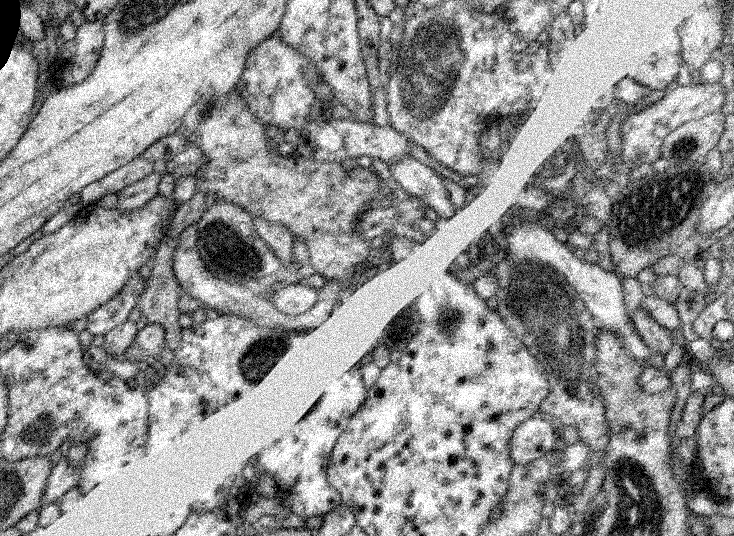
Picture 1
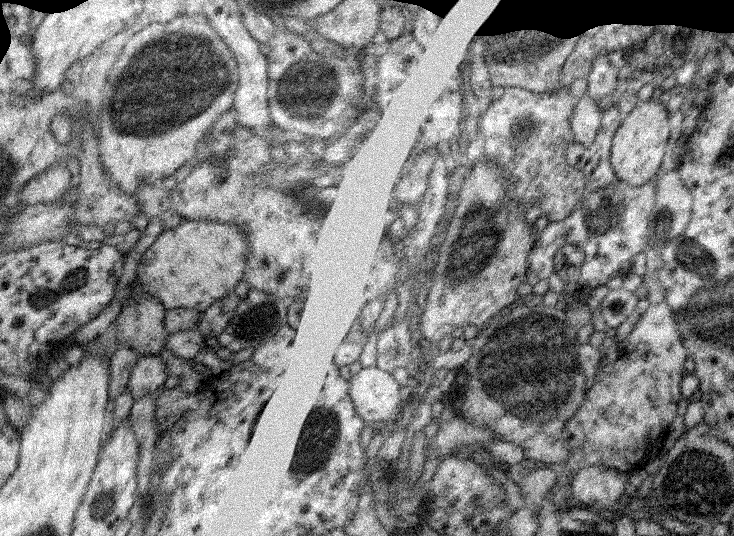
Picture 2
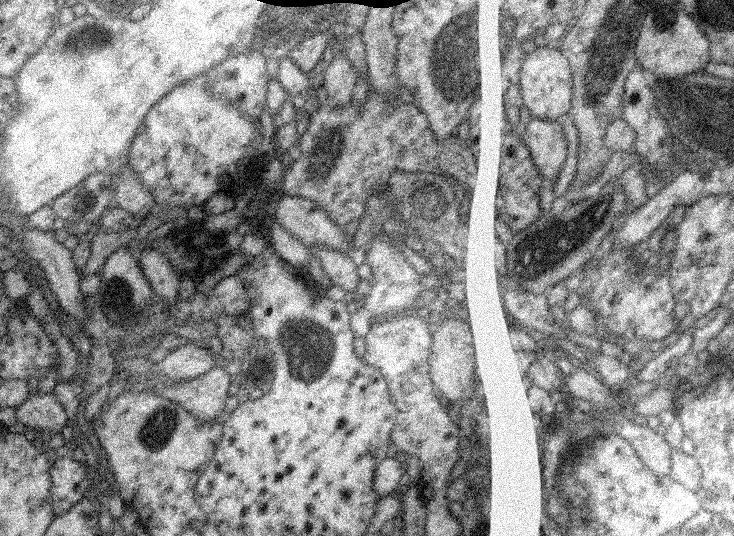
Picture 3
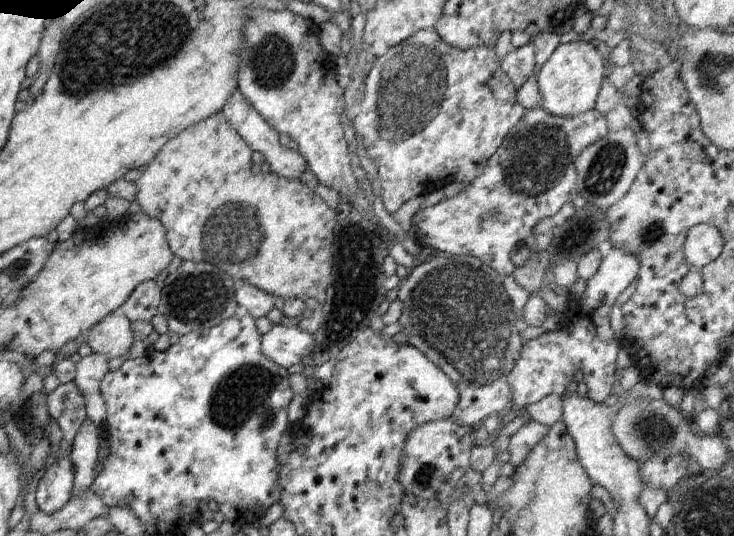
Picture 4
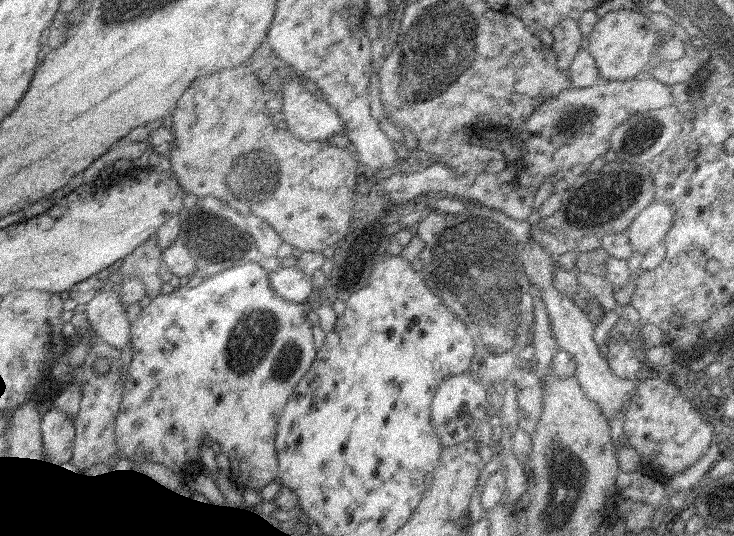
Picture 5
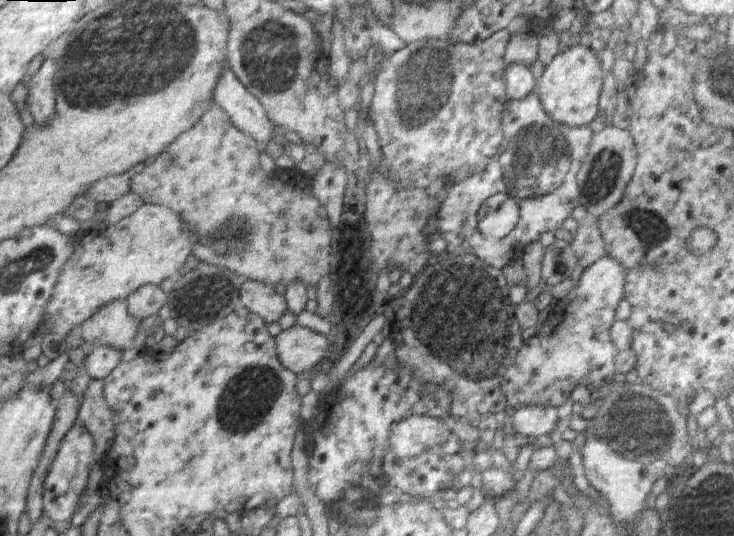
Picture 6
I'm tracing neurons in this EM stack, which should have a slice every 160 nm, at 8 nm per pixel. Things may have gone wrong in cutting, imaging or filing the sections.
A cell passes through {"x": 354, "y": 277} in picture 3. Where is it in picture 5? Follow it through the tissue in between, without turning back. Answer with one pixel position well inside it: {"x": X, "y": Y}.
{"x": 318, "y": 30}

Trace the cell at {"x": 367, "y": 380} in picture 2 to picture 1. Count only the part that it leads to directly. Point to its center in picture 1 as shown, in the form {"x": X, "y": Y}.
{"x": 294, "y": 299}

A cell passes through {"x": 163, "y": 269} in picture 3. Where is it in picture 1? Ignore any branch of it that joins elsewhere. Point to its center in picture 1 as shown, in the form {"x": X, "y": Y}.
{"x": 279, "y": 238}

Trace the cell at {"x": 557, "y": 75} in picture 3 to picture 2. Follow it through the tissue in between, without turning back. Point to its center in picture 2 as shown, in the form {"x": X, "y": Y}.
{"x": 637, "y": 151}

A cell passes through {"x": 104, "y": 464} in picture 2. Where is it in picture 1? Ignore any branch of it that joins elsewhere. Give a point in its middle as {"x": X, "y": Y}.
{"x": 63, "y": 477}

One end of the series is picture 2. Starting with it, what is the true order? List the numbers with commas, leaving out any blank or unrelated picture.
2, 6, 4, 5, 1, 3

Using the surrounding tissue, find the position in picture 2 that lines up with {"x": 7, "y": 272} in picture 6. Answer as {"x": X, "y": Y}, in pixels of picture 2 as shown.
{"x": 36, "y": 285}

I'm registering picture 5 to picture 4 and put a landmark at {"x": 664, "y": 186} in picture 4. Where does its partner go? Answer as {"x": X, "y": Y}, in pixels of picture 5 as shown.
{"x": 691, "y": 160}

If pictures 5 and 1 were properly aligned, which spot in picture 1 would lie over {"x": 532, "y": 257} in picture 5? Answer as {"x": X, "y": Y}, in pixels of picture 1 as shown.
{"x": 595, "y": 286}

